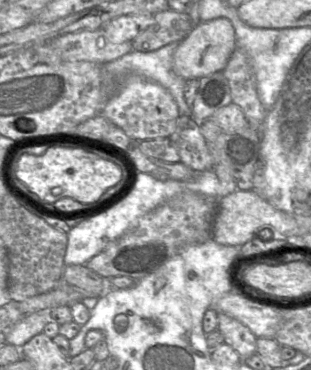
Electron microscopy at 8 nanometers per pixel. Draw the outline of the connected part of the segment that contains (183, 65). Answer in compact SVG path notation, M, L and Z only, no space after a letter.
M216 18L208 22L200 22L178 43L173 55L173 70L185 80L200 79L223 71L236 48L235 31L228 19Z

